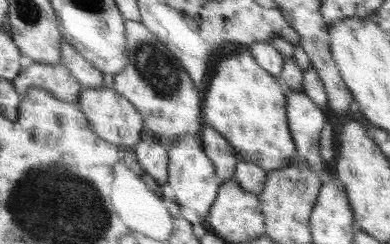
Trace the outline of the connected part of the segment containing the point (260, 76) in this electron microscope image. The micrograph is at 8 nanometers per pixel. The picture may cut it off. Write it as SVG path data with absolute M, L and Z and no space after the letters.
M247 48L224 56L204 95L204 126L222 134L231 144L238 160L251 161L267 172L285 168L297 151L288 128L286 95L278 78L256 64Z

